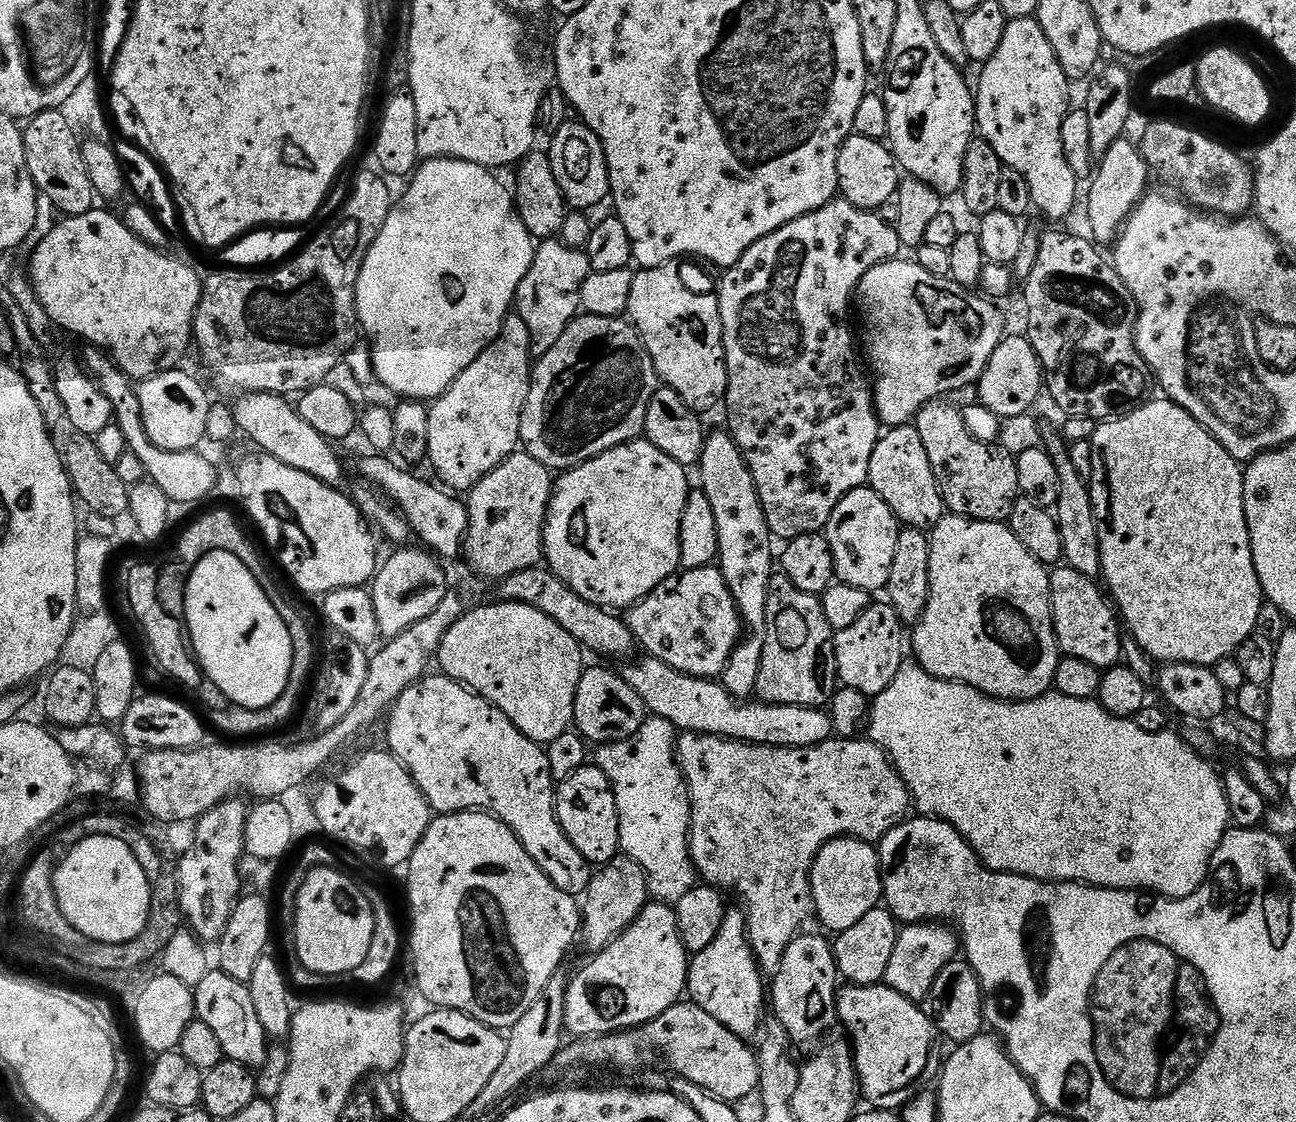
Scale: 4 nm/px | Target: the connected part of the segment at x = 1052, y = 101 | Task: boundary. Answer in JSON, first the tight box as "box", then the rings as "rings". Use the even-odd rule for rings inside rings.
{"box":[974,17,1078,220],"rings":[[[1033,17],[1009,19],[1006,34],[1002,34],[1002,43],[998,45],[998,50],[994,50],[994,54],[983,61],[981,68],[984,69],[980,72],[980,81],[975,81],[974,84],[979,139],[994,146],[994,154],[998,154],[1005,168],[1018,170],[1018,174],[1026,178],[1037,213],[1040,211],[1052,220],[1066,219],[1076,204],[1078,178],[1074,170],[1070,170],[1066,154],[1062,154],[1062,122],[1070,111],[1070,81],[1058,62],[1058,54],[1054,54],[1054,46],[1050,46],[1042,26]]]}

